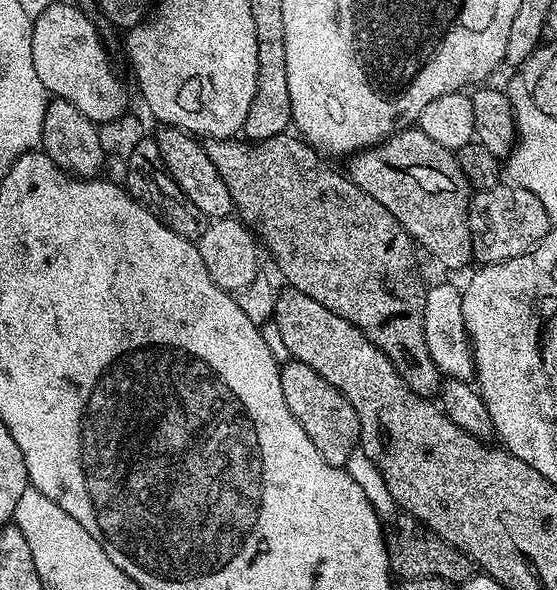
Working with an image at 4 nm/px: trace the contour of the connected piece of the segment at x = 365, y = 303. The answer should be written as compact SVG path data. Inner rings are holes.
M285 131L273 138L254 142L244 142L239 138L211 138L206 141L205 147L209 154L209 162L217 166L217 174L221 174L221 178L225 178L225 186L229 186L229 194L235 203L234 211L238 213L244 224L253 229L265 248L265 243L267 243L267 248L271 251L271 256L275 259L280 274L287 279L286 283L292 288L301 290L301 294L309 294L309 298L317 298L317 302L321 302L325 310L333 310L333 314L341 314L341 318L353 322L353 326L357 326L365 334L365 338L369 338L369 342L373 342L373 346L380 348L385 358L393 362L397 374L401 374L409 390L413 390L418 396L438 397L441 392L441 373L439 367L433 362L429 354L429 346L425 342L425 297L427 297L428 285L423 284L418 270L415 269L414 252L417 252L417 245L409 233L403 229L401 222L397 222L397 218L393 218L393 214L389 214L389 210L385 210L385 206L381 206L377 198L365 194L365 190L361 190L361 186L353 183L350 176L342 171L334 172L326 164L328 161L298 134Z

